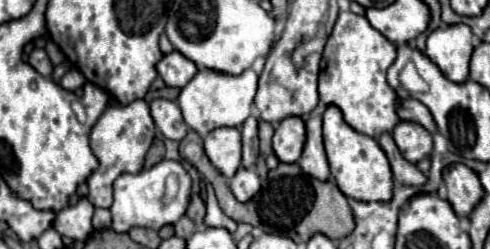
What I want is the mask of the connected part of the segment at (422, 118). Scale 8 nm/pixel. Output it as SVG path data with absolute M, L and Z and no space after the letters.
M406 98L406 100L400 102L400 106L398 106L398 116L400 116L400 120L418 122L418 124L424 126L428 132L436 132L436 122L434 122L430 110L428 110L422 102L418 102L418 100L414 100L414 98Z

